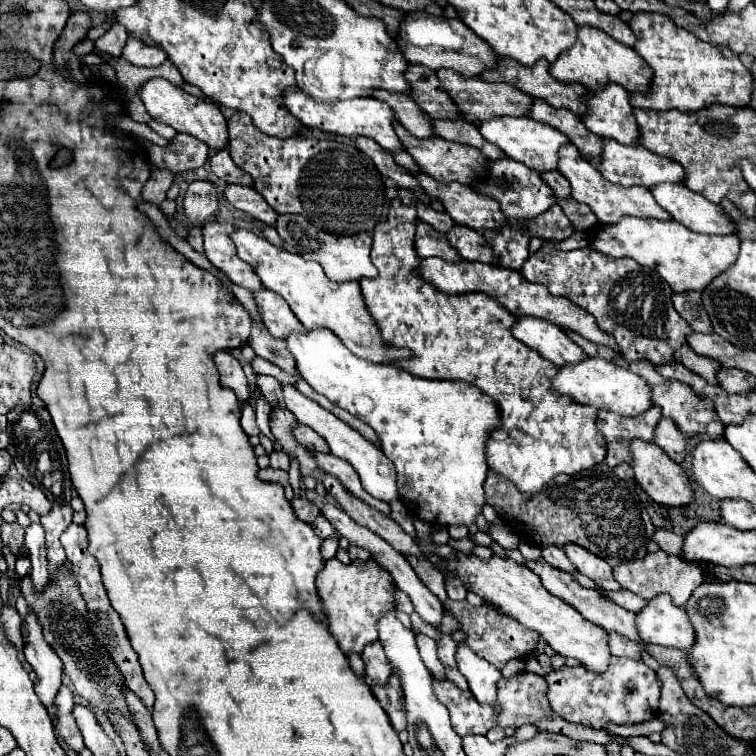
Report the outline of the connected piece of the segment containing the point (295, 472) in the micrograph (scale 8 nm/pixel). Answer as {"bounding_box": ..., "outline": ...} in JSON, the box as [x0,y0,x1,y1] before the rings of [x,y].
{"bounding_box":[288,456,301,496],"outline":[[[289,456],[290,458],[290,467],[288,470],[288,475],[289,475],[289,483],[291,487],[293,488],[295,496],[299,496],[299,492],[301,491],[301,477],[300,477],[300,472],[299,472],[299,465],[297,461]]]}

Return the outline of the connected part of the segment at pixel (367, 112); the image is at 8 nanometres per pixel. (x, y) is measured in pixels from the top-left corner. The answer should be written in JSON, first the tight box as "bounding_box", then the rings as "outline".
{"bounding_box":[285,90,403,154],"outline":[[[287,90],[285,92],[285,106],[287,110],[301,120],[305,126],[309,128],[319,128],[323,132],[331,132],[331,134],[339,134],[345,138],[355,138],[355,136],[367,136],[373,138],[377,144],[381,144],[387,152],[395,154],[395,152],[403,152],[403,146],[393,130],[393,122],[395,122],[395,114],[393,110],[375,98],[353,98],[353,100],[343,100],[343,102],[317,102],[311,100],[309,96],[305,96],[301,90]]]}

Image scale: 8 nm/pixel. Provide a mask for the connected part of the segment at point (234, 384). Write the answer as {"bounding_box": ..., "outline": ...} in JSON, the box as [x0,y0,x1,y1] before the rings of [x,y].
{"bounding_box":[213,352,249,402],"outline":[[[217,352],[213,360],[219,370],[221,386],[231,388],[241,402],[247,402],[249,400],[249,386],[247,386],[247,380],[245,380],[239,360],[233,358],[229,352]]]}

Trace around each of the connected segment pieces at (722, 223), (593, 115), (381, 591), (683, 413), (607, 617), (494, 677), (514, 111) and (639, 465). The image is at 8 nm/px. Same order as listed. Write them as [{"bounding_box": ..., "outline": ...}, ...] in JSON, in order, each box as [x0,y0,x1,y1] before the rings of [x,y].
[{"bounding_box":[651,184,733,236],"outline":[[[659,184],[651,188],[651,194],[661,208],[693,232],[711,236],[733,234],[733,220],[721,212],[721,206],[691,192],[683,184]]]},{"bounding_box":[583,84,641,146],"outline":[[[607,84],[603,90],[587,90],[587,94],[589,112],[583,116],[583,124],[601,138],[637,146],[641,132],[629,104],[629,92],[617,84]]]},{"bounding_box":[317,558,395,652],"outline":[[[331,558],[325,562],[325,568],[317,574],[317,590],[325,608],[325,614],[329,618],[329,632],[337,638],[343,652],[361,652],[367,644],[377,640],[377,620],[385,616],[395,606],[395,584],[389,572],[385,572],[375,560],[355,560],[351,564],[341,564],[337,558]]]},{"bounding_box":[653,378,725,438],"outline":[[[659,378],[659,392],[653,394],[653,404],[661,406],[663,416],[675,420],[687,438],[705,432],[711,438],[721,438],[725,434],[725,426],[721,424],[713,402],[697,396],[687,384]]]},{"bounding_box":[525,560,643,642],"outline":[[[527,560],[525,564],[541,578],[543,586],[545,586],[551,594],[559,596],[561,600],[565,600],[567,604],[571,604],[573,608],[577,608],[587,620],[599,624],[599,626],[605,628],[607,632],[617,632],[617,634],[621,634],[621,636],[625,636],[625,638],[629,638],[629,640],[633,640],[633,642],[643,642],[643,640],[637,636],[635,612],[629,612],[629,610],[617,606],[613,600],[609,600],[609,598],[607,598],[603,592],[599,592],[599,590],[579,586],[567,572],[561,572],[559,568],[551,568],[551,564],[545,564],[545,560]]]},{"bounding_box":[455,644,501,704],"outline":[[[457,644],[455,652],[457,670],[465,676],[469,690],[477,698],[477,702],[483,704],[497,704],[497,680],[501,678],[501,672],[493,668],[489,662],[481,660],[467,644]]]},{"bounding_box":[437,70,533,122],"outline":[[[437,70],[437,78],[441,80],[443,88],[449,92],[453,102],[459,106],[461,116],[469,122],[483,122],[497,116],[527,116],[529,108],[533,106],[533,98],[525,92],[519,92],[511,84],[497,84],[485,82],[479,78],[465,78],[453,70]]]},{"bounding_box":[631,440,693,508],"outline":[[[633,440],[631,442],[631,454],[633,454],[633,470],[635,470],[637,484],[657,504],[679,508],[679,506],[689,506],[693,502],[693,488],[691,488],[689,476],[685,474],[685,470],[677,462],[673,462],[669,456],[665,456],[665,452],[657,444]]]}]

